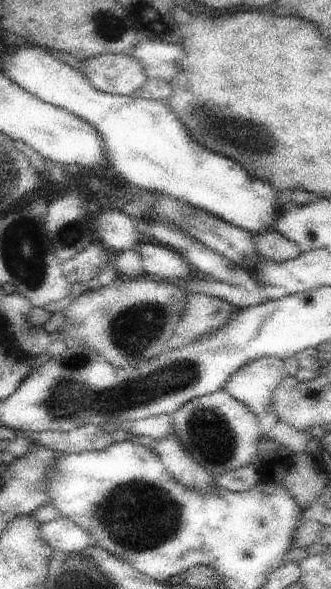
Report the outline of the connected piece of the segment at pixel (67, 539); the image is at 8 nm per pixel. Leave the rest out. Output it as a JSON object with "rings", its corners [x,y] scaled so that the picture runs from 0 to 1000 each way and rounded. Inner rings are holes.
{"rings":[[[181,876],[175,881],[124,891],[121,908],[160,934],[187,939],[236,939],[263,929],[290,925],[272,902],[248,898],[205,878]]]}

